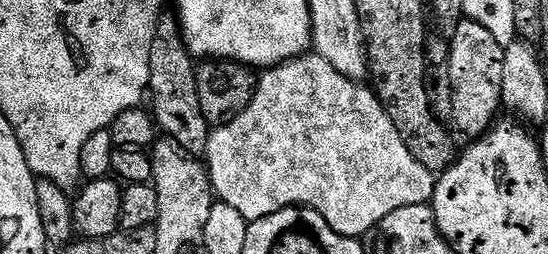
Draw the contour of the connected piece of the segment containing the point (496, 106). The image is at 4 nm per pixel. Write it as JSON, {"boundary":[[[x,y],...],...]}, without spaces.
{"boundary":[[[466,18],[459,21],[455,37],[451,39],[451,56],[445,76],[451,79],[451,116],[455,124],[467,138],[482,138],[491,131],[496,123],[495,115],[501,112],[503,95],[504,49],[485,26]]]}

